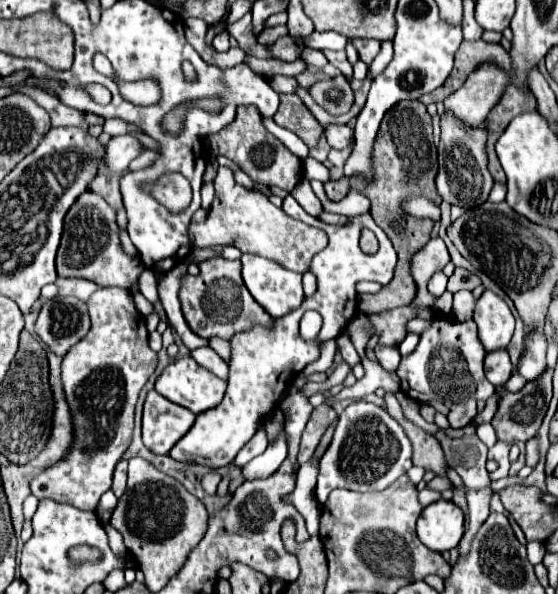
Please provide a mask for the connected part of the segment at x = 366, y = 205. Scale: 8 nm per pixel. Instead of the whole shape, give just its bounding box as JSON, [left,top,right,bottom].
[310,180,370,216]

